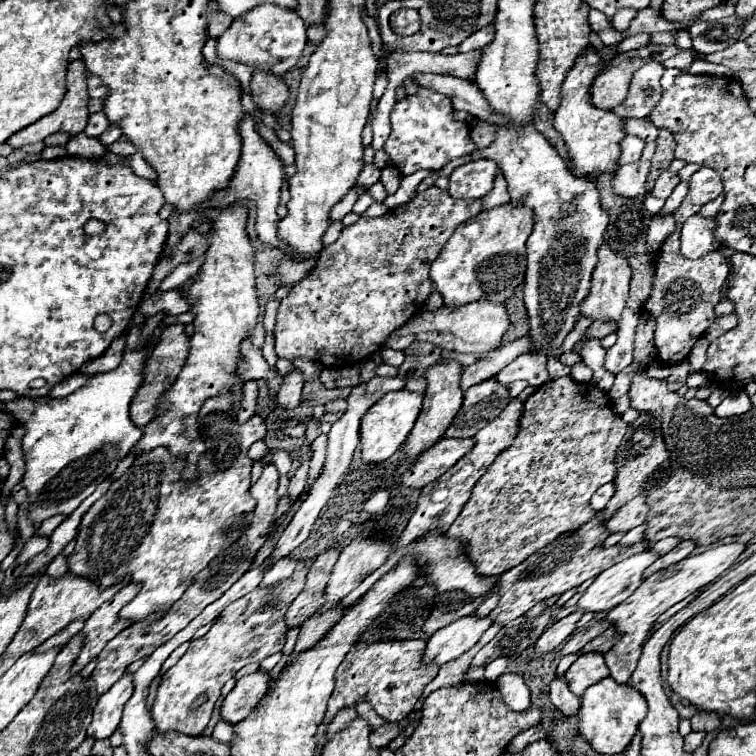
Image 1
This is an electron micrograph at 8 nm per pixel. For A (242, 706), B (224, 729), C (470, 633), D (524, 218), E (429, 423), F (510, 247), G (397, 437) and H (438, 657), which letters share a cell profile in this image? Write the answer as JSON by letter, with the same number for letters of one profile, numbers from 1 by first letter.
{"A":1,"B":2,"C":3,"D":4,"E":5,"F":4,"G":6,"H":3}

